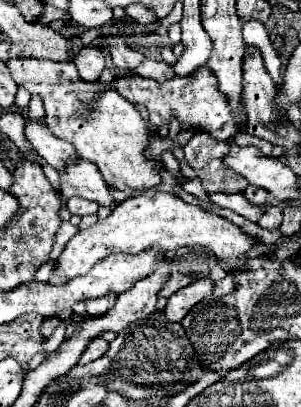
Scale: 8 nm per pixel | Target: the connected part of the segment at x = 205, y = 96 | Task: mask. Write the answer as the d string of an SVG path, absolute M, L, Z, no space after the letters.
M203 67L195 71L191 77L173 77L167 83L155 83L139 75L119 75L109 83L113 91L119 91L131 103L139 103L149 113L149 123L155 127L171 125L173 119L179 121L181 127L191 127L201 133L209 133L217 141L229 141L235 137L239 127L235 127L235 115L227 111L227 103L223 103L223 95L215 91L215 79L211 79L211 69Z

